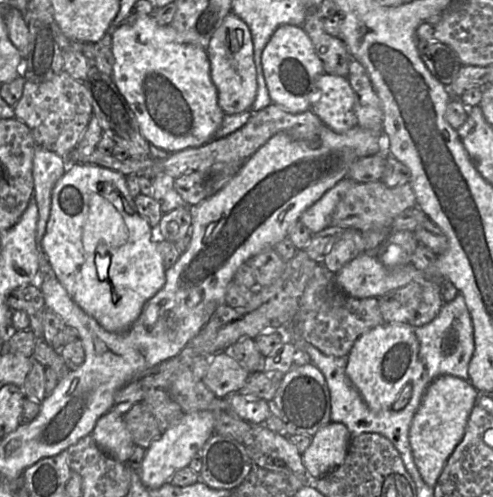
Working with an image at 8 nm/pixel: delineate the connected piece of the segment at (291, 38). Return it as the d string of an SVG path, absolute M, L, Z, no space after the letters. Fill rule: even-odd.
M291 24L279 26L261 56L263 73L272 103L290 113L302 113L315 103L316 80L324 73L324 66L303 27Z

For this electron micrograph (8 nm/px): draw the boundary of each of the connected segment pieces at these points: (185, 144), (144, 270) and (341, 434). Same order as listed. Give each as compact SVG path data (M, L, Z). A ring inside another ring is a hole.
M131 15L112 31L112 53L112 78L150 145L170 154L203 146L214 138L225 113L218 104L218 92L211 79L210 62L204 48L190 43L171 25L159 25L152 15Z
M81 163L68 165L52 192L50 216L41 247L51 273L72 300L109 332L128 330L140 316L145 303L165 285L166 268L158 250L158 238L153 237L152 227L137 213L126 176L102 166ZM107 254L110 256L107 279L101 281L97 276L95 258Z
M329 422L314 436L302 455L309 480L318 479L340 466L346 457L352 435L339 422Z

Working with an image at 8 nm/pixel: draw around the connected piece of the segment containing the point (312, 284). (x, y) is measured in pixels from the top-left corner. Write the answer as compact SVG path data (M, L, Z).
M318 264L300 300L297 327L301 337L325 355L347 356L356 340L369 330L384 324L378 298L355 298L346 294L335 282L332 272Z

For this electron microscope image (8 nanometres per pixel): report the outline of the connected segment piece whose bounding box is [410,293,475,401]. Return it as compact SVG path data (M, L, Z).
M461 293L451 302L444 303L431 322L414 328L414 332L419 342L419 353L410 383L417 401L425 384L433 382L439 376L451 375L463 380L469 379L468 366L475 344L471 316Z

